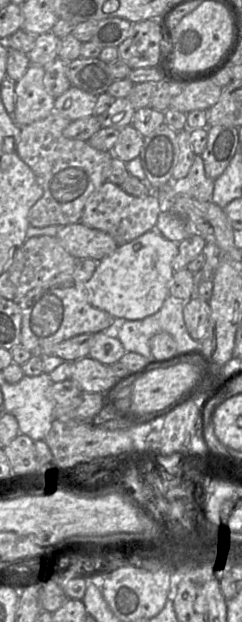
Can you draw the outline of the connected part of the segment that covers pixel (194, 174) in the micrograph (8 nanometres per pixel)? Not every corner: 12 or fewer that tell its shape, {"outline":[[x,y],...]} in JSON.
{"outline":[[201,155],[188,174],[172,181],[175,193],[210,202],[214,180]]}

